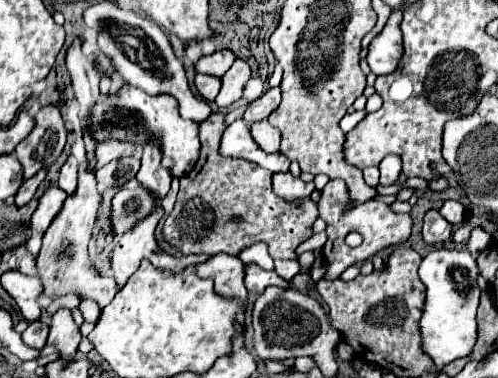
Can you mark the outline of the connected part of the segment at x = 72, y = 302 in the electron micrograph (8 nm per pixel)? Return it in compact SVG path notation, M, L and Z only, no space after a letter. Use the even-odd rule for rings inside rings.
M58 297L58 299L54 299L54 301L46 307L46 313L48 313L48 315L54 315L56 309L76 309L78 305L80 305L78 297Z

